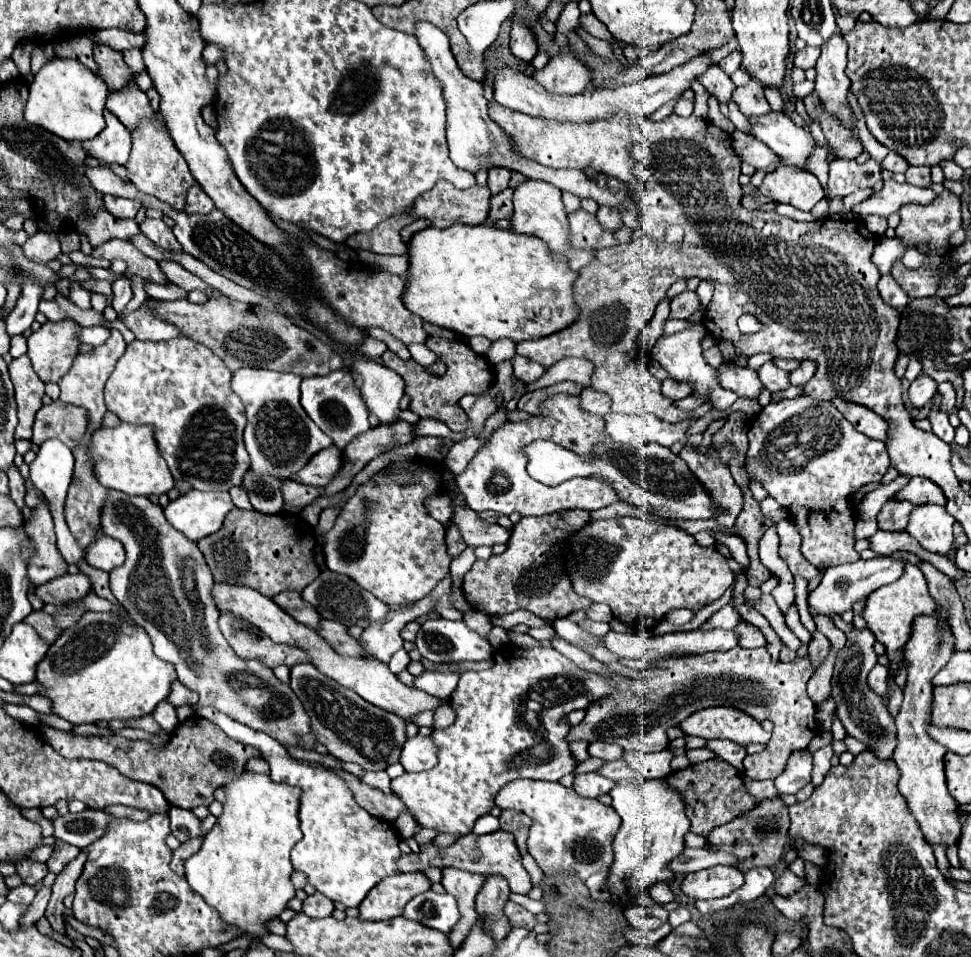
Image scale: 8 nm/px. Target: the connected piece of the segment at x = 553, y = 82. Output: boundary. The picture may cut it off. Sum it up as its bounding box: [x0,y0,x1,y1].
[534,51,592,95]

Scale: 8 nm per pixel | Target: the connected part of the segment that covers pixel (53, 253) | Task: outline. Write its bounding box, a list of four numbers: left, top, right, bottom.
[22,231,60,263]

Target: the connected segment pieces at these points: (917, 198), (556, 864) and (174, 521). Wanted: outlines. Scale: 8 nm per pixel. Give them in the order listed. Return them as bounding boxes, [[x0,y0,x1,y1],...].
[[854,179,936,219],[496,781,620,901],[164,489,234,541]]

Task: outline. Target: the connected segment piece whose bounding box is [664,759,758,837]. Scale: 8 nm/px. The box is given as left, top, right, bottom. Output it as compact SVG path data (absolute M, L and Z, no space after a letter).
M710 759L704 763L690 765L682 771L672 771L670 775L664 777L664 781L682 795L686 803L686 815L692 823L690 831L702 837L708 837L714 827L730 823L740 815L746 815L758 803L752 795L748 795L748 789L744 787L740 773L722 759Z

